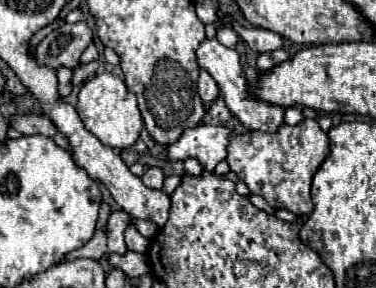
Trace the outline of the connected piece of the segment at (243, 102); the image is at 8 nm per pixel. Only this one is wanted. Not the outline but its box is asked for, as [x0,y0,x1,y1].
[196,38,284,132]

